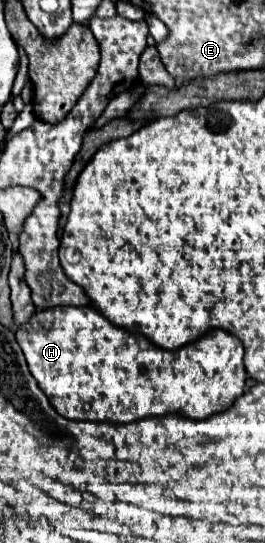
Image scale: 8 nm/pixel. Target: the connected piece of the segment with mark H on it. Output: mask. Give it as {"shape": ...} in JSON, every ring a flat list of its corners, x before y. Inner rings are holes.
{"shape":[[58,306,40,310,16,332,16,340,40,390,48,396,56,412,68,420,128,424,142,418,158,418,168,412,190,420,204,420,220,410,228,410,228,406,232,406,232,402,242,394,246,380,242,342,224,330,212,330,180,350,160,350,142,334,128,334,128,330,112,326,112,322,92,306]]}

